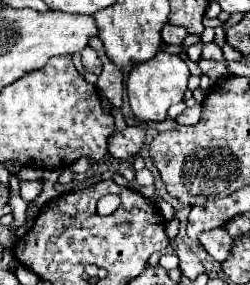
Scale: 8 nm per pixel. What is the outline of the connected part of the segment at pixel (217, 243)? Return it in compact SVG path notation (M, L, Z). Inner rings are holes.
M224 228L208 230L206 234L200 234L198 240L202 242L202 246L206 248L206 252L208 252L214 260L222 262L222 260L228 258L230 246L232 246L232 238L230 238L230 234L226 234Z

